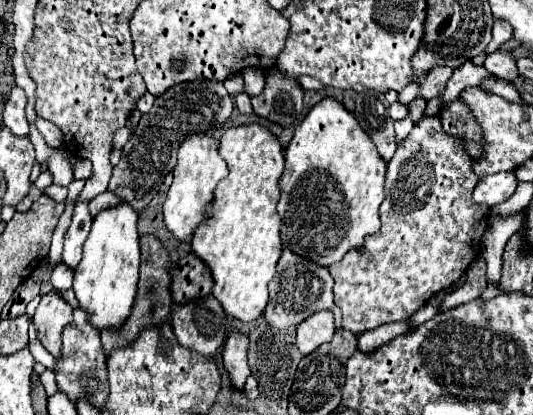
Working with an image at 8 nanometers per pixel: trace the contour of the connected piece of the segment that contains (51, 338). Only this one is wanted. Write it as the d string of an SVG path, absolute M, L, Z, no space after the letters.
M47 293L43 295L35 315L33 315L33 325L37 329L37 337L41 345L55 357L59 359L61 355L61 333L73 321L73 309L57 295L57 293Z

